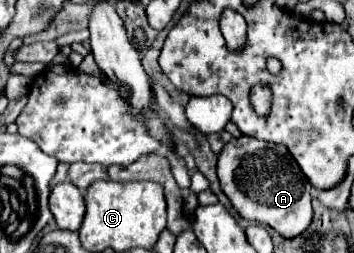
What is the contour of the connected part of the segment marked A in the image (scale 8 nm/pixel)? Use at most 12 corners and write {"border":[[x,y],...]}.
{"border":[[231,139],[217,177],[243,219],[295,237],[311,185],[283,145]]}

